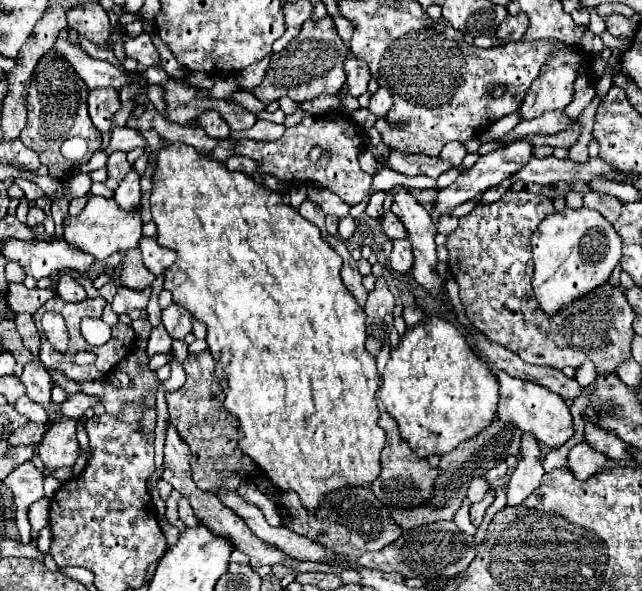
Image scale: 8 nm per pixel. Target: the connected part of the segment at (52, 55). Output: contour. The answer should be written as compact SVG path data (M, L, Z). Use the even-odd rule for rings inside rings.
M55 46L37 62L37 68L33 70L33 78L31 78L31 88L29 88L29 120L19 138L23 144L27 144L39 154L39 160L41 164L49 168L51 178L67 180L67 176L75 168L73 162L61 156L61 144L67 138L81 136L89 142L87 160L101 146L101 134L97 132L97 128L93 128L93 122L89 120L89 114L87 114L87 104L85 104L87 92L89 92L87 84L77 76L77 72L63 58L63 54L57 52Z

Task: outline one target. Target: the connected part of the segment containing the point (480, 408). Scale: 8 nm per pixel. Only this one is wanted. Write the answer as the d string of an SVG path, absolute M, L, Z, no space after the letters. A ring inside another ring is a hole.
M427 316L413 328L409 328L399 344L391 350L389 362L381 376L381 402L387 412L397 420L401 436L409 440L409 446L417 456L447 454L463 440L477 436L493 420L499 400L499 382L491 372L489 364L477 358L477 354L467 344L465 336L443 316Z

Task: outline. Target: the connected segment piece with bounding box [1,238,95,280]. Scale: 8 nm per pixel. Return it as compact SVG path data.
M5 240L1 246L3 256L11 262L17 262L27 276L39 280L51 276L53 270L63 268L77 268L87 270L95 260L93 256L73 250L65 244L65 240L53 240L53 242L21 242L21 240Z

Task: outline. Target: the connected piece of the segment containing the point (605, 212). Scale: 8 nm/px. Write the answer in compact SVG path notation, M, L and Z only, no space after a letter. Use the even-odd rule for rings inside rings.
M587 192L585 194L585 208L599 212L611 224L619 218L621 206L623 206L623 202L615 196L607 196L607 194L599 194L599 192Z

